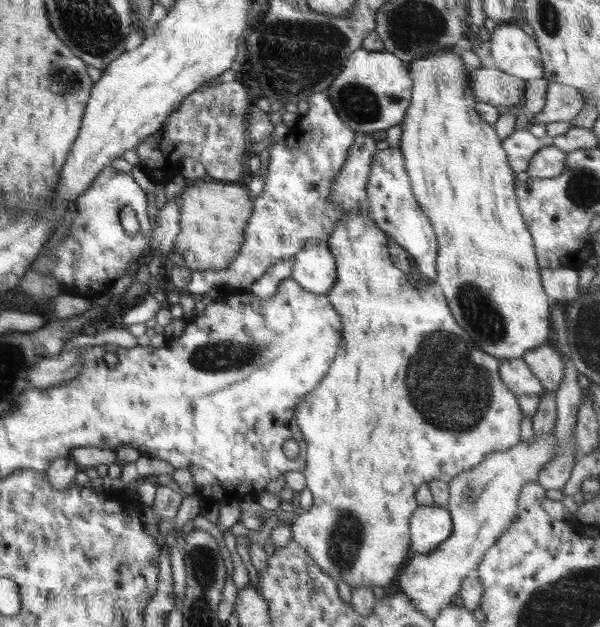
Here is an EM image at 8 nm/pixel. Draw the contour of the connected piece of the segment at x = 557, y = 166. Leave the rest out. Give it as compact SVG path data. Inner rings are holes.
M545 145L533 154L525 171L531 178L551 179L560 176L566 161L567 152L553 145Z

